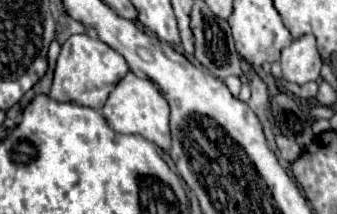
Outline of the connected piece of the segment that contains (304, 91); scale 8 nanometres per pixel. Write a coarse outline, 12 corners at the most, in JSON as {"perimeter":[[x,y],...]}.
{"perimeter":[[278,80],[288,92],[300,98],[312,98],[318,92],[318,84],[288,84]]}

